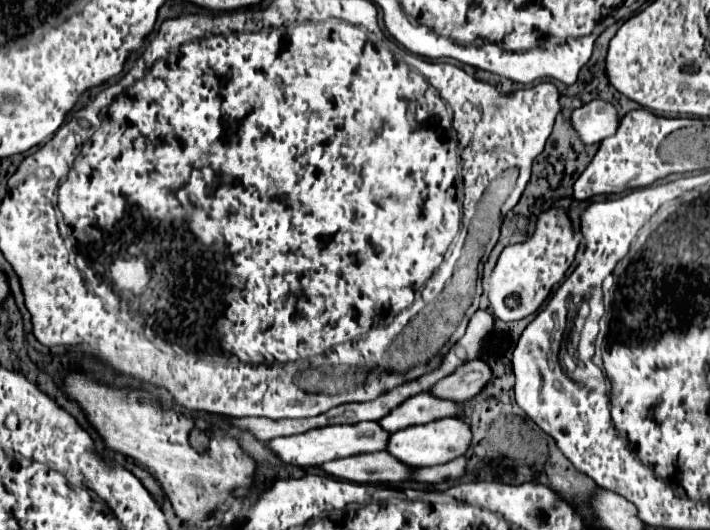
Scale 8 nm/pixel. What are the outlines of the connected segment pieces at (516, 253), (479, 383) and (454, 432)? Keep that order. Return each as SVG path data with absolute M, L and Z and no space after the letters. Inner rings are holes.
M547 209L539 215L535 233L523 243L515 243L503 249L491 277L489 277L489 301L491 311L501 321L519 321L539 309L547 299L555 283L561 283L565 271L571 267L579 245L579 233L573 231L567 211ZM509 301L509 303L507 303Z
M467 361L465 365L457 367L449 377L443 377L437 381L431 389L429 395L449 399L449 401L465 401L477 395L483 385L489 381L491 371L483 361Z
M445 417L445 419L429 421L425 425L411 425L401 431L391 433L391 437L387 441L387 453L409 467L429 467L429 465L447 463L447 461L463 455L467 451L469 443L471 443L469 427L459 419Z

